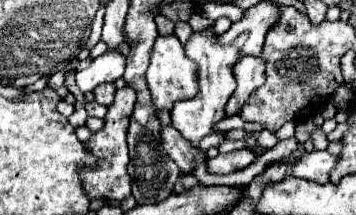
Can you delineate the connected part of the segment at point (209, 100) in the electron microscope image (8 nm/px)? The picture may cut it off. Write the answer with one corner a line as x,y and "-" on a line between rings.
208,29
208,31
192,33
190,41
186,43
186,55
192,61
198,63
198,85
200,85
200,91
192,99
178,101
174,105
174,109
170,111
170,115
172,115
172,125
182,133
182,137
194,149
202,151
200,149
200,141
206,135
214,133
214,123
224,119
224,105
226,105
228,97
234,93
234,89
236,89
232,67
238,61
238,45
228,45
228,47
218,45
216,37
212,35
212,29

